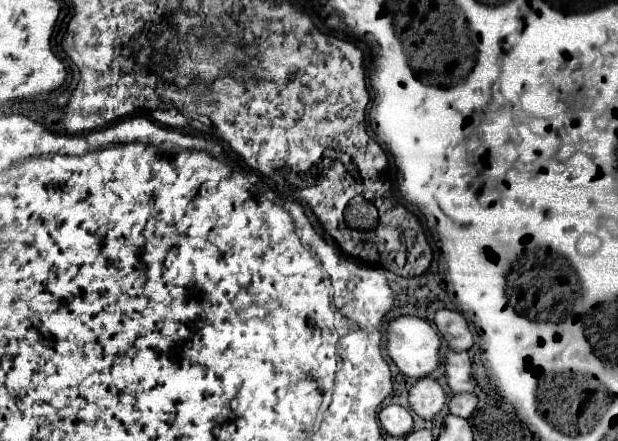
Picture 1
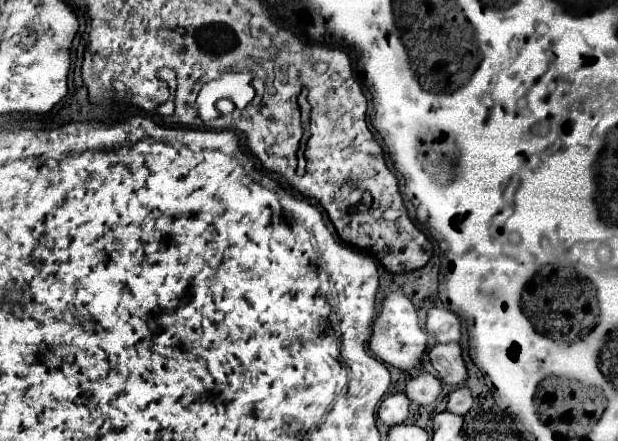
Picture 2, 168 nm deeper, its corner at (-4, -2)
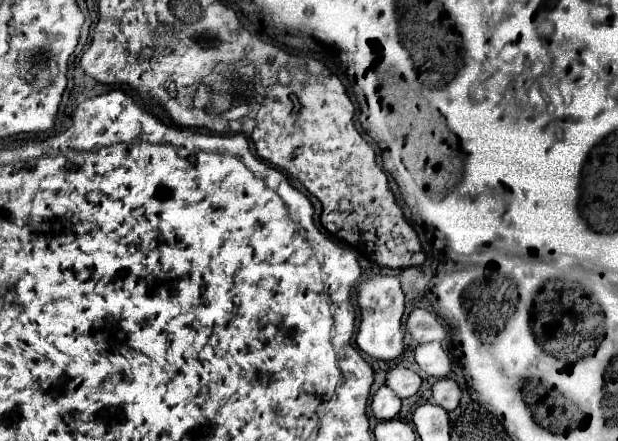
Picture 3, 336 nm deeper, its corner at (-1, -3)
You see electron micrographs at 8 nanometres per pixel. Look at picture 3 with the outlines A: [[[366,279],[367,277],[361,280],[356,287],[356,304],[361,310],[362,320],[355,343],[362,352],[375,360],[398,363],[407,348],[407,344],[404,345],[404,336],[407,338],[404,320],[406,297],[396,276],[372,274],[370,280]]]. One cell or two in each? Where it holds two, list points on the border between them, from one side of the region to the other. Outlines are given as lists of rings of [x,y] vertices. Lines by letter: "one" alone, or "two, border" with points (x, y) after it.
A: one

